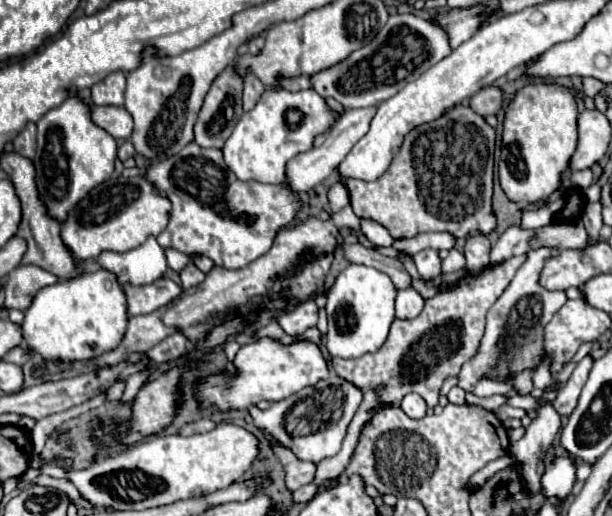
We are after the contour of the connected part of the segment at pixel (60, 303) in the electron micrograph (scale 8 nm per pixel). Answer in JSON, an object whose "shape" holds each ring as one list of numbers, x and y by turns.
{"shape":[[99,268,97,272,83,272,69,280,59,280,53,286,41,288,31,306,25,310,21,328,29,350,39,354,45,362,87,362,89,358,119,346,127,328,127,300,115,274,109,270]]}

